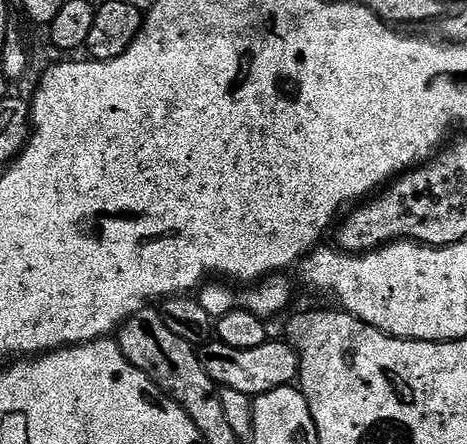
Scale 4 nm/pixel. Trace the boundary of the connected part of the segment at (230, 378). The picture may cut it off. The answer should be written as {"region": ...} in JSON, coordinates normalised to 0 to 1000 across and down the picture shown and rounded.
{"region":[[[450,764],[443,775],[428,779],[430,815],[443,845],[452,845],[456,860],[473,876],[520,881],[520,890],[548,899],[572,881],[627,867],[638,856],[645,813],[617,766],[600,766],[578,764],[555,782],[537,782],[537,791],[512,791],[512,782],[486,782],[486,773]]]}

